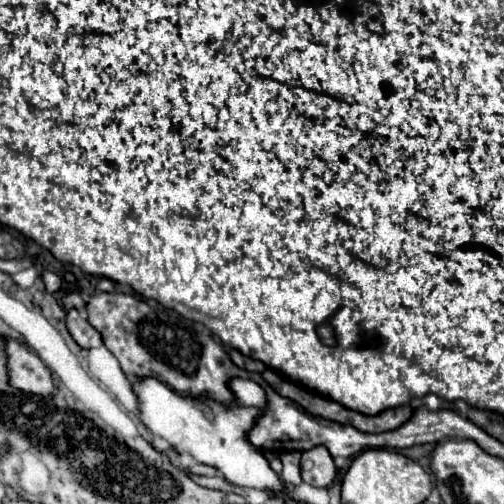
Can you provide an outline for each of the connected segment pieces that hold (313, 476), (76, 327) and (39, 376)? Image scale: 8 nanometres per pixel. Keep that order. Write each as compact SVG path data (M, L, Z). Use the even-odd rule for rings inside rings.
M315 446L311 450L307 450L303 454L305 460L311 460L311 470L307 470L303 474L303 480L313 484L313 486L321 486L321 488L327 488L333 478L335 478L335 464L333 464L333 458L329 454L329 450L325 446Z
M75 308L67 312L67 328L81 348L97 348L103 344L101 334L85 318L81 318Z
M9 340L7 354L9 354L7 368L9 368L11 386L41 396L49 396L55 390L47 366L41 362L41 358L35 352L29 352L23 344Z

